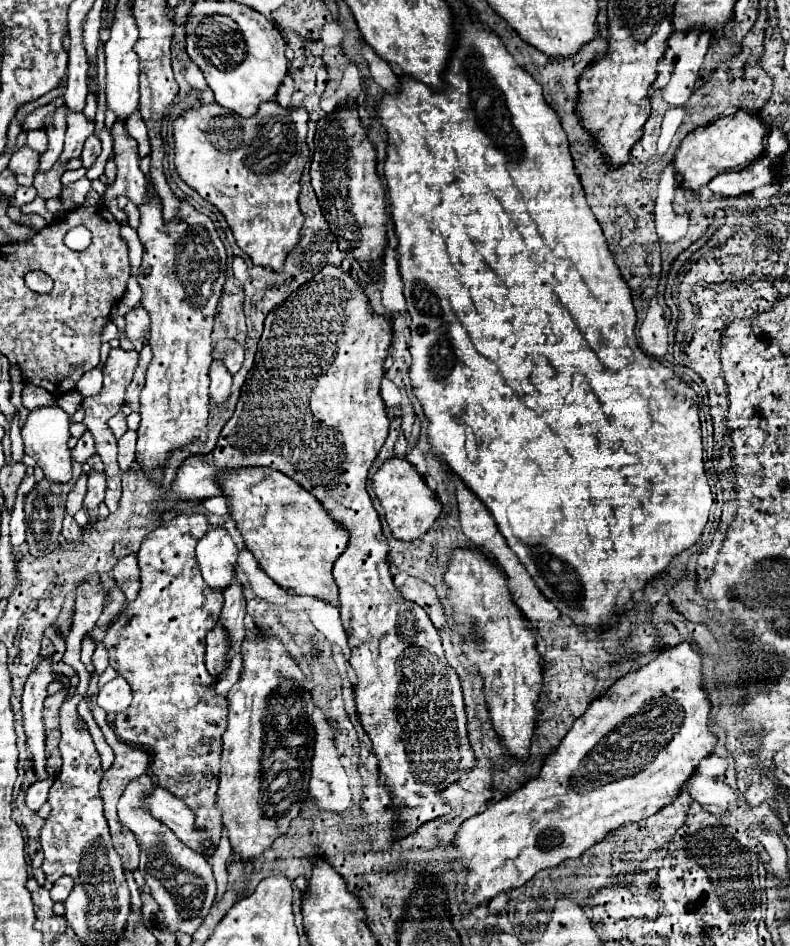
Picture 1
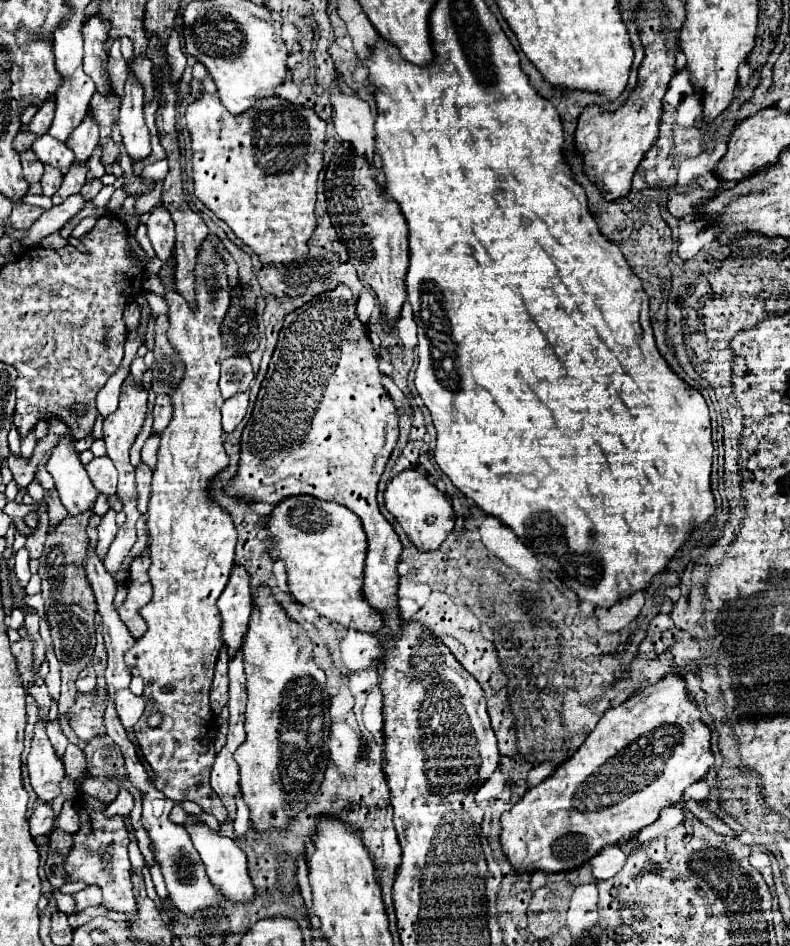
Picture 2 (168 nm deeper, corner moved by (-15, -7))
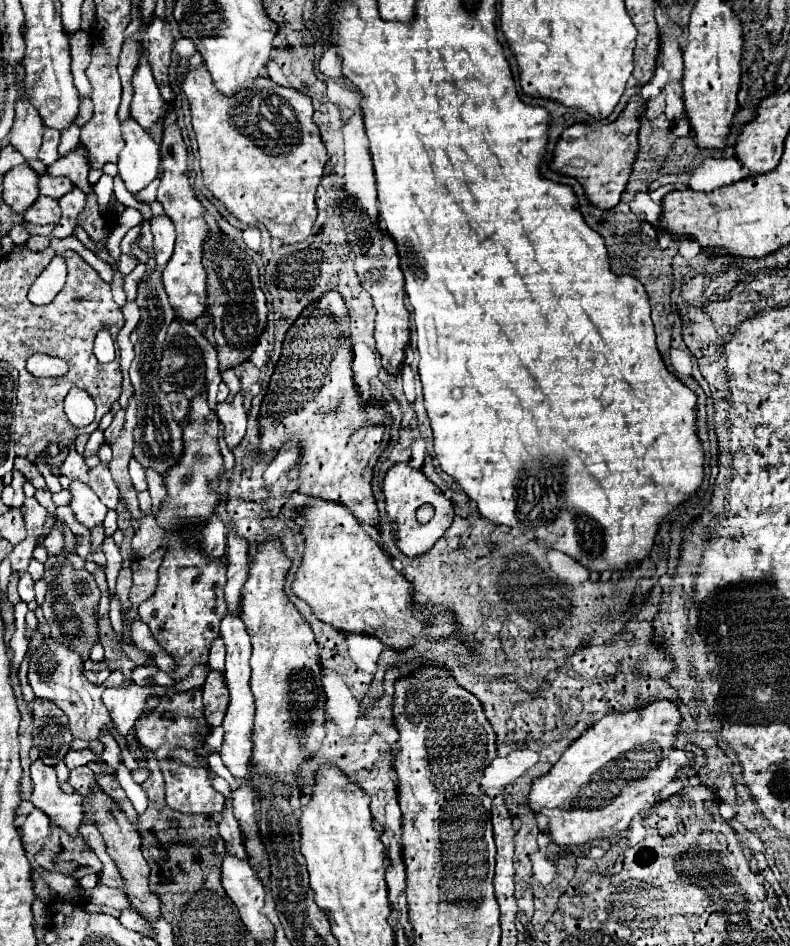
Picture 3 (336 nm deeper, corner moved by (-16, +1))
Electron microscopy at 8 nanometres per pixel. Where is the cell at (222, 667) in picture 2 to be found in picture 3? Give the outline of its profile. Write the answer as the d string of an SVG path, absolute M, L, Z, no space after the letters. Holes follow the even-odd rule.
M210 671L202 687L202 699L204 699L204 717L206 717L208 727L222 725L224 713L228 707L228 689L220 673Z

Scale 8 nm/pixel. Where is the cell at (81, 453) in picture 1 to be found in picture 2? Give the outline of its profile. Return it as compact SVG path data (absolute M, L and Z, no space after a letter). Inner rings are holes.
M103 455L103 457L95 457L93 461L89 461L85 465L87 473L89 473L89 479L93 481L95 489L99 493L105 493L105 495L113 495L115 493L115 487L117 487L117 469L113 465L113 461Z

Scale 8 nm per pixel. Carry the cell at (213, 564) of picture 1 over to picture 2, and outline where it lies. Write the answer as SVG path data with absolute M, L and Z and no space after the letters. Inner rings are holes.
M233 565L229 583L221 597L217 599L217 607L223 617L223 641L229 649L229 657L235 657L237 649L243 643L243 635L247 631L249 615L251 615L251 595L249 595L249 573L243 565Z

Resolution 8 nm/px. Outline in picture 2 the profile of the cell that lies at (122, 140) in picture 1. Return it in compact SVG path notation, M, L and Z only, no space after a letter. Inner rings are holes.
M155 205L151 211L151 217L147 221L147 237L153 243L155 255L165 261L173 253L175 245L175 225L171 219L171 213L165 209L165 205Z

